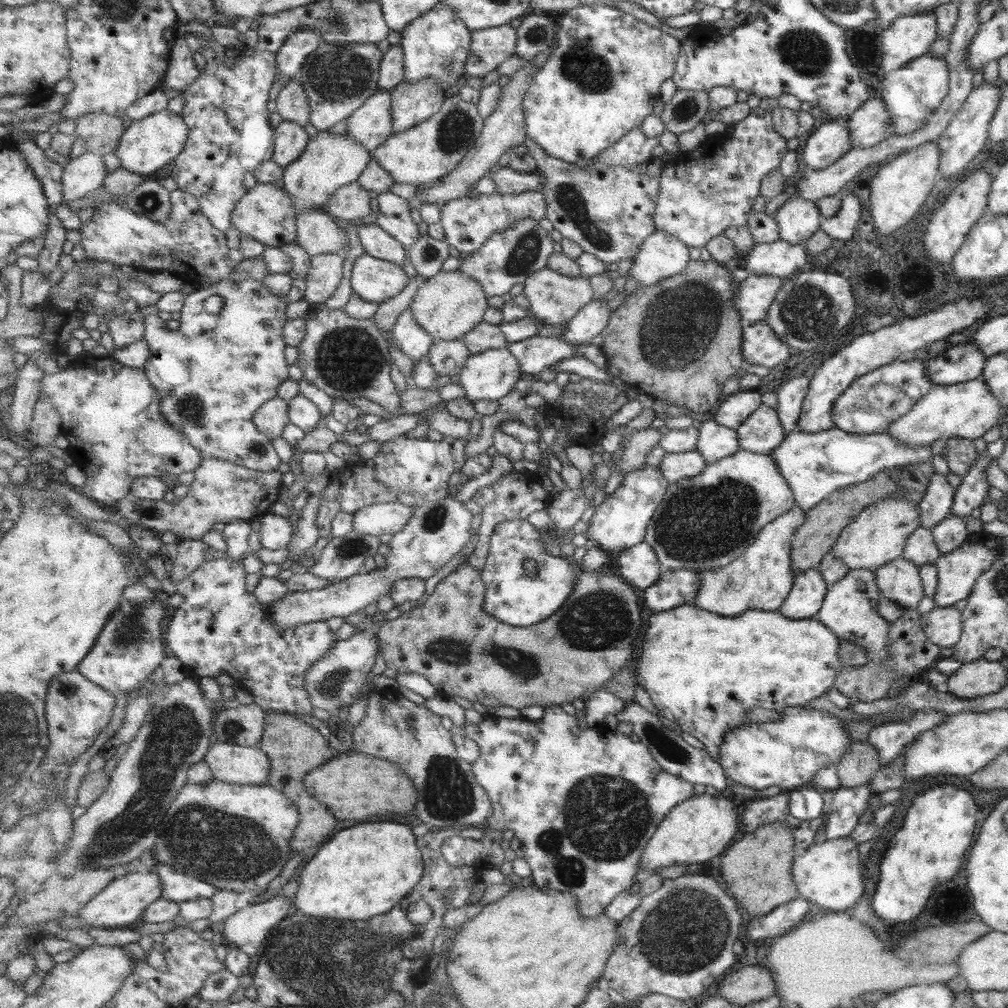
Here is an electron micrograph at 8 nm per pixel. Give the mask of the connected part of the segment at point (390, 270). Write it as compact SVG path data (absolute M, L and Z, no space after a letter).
M367 252L353 270L353 287L368 302L381 303L398 296L412 278L404 266L397 262L376 258Z

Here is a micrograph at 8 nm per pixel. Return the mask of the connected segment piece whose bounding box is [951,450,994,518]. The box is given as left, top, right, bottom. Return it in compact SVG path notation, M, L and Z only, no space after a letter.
M987 450L978 452L976 461L972 469L968 471L966 477L962 478L961 484L955 491L952 514L958 517L968 517L974 508L978 508L987 502L988 489L991 487L985 474L986 469L994 461Z

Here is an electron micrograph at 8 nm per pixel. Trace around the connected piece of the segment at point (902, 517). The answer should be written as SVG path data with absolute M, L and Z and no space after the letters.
M884 497L869 504L858 513L848 526L844 527L836 545L830 553L849 569L875 571L880 566L903 556L908 537L920 527L920 513L917 503L904 497Z

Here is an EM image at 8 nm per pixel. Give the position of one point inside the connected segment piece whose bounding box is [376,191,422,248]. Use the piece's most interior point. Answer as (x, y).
(395, 217)

